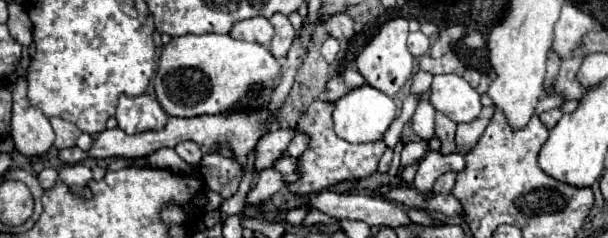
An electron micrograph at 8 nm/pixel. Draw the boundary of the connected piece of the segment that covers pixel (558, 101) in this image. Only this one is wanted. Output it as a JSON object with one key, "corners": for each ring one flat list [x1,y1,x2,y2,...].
{"corners":[[544,95,538,103,538,113,542,111,548,111,548,109,554,109,554,107,560,107,562,105,562,95]]}

